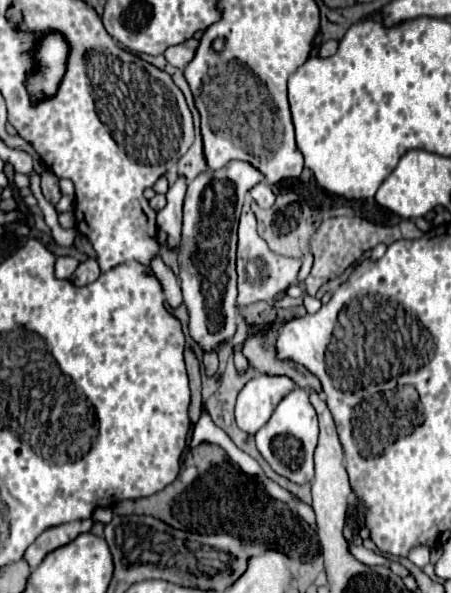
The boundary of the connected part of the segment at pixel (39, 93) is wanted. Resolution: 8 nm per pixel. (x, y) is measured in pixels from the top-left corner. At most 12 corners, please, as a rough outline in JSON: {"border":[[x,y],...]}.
{"border":[[59,31],[33,45],[31,105],[55,97],[69,59]]}

